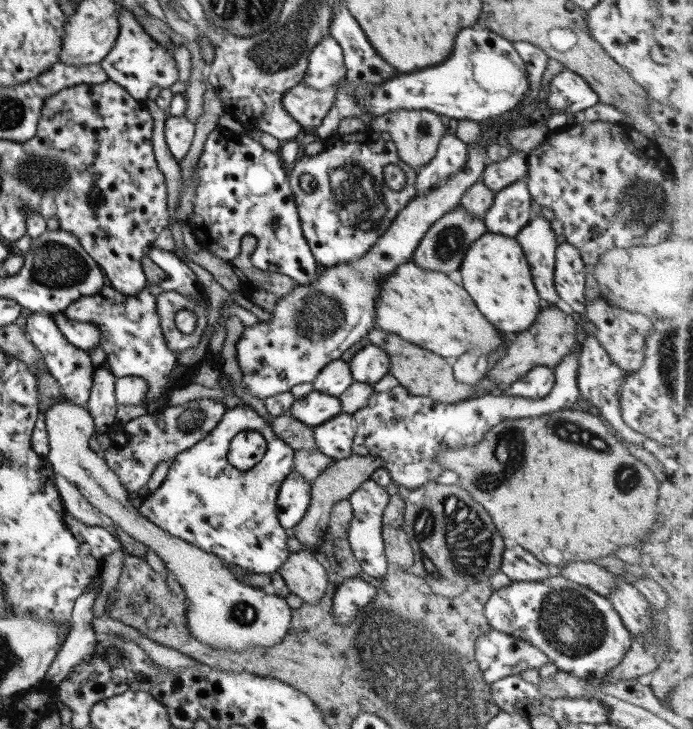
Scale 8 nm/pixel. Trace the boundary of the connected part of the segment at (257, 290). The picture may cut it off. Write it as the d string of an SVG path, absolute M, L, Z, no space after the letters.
M244 236L240 242L239 254L228 263L239 279L239 292L259 308L271 313L275 301L285 296L296 285L296 282L283 274L255 268L250 261L255 247L255 237Z

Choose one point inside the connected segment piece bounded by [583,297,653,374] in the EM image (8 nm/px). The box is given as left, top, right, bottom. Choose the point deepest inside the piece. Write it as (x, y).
(621, 333)

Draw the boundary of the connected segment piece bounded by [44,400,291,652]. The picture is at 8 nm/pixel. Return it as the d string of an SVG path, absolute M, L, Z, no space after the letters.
M54 402L44 414L47 431L48 452L44 459L54 474L60 474L81 493L81 496L101 515L105 515L115 526L119 526L133 540L141 542L155 552L165 569L175 576L175 581L187 601L185 625L193 639L209 648L224 648L239 652L248 648L267 648L279 645L289 629L290 608L285 599L265 594L260 589L239 582L233 572L223 567L214 554L186 543L168 532L162 531L154 522L140 515L129 498L129 492L119 477L111 470L103 457L87 447L87 440L95 434L92 416L84 406Z

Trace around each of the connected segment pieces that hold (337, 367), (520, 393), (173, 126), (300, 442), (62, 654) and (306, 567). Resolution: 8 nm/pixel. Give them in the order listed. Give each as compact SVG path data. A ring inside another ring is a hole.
M340 358L325 365L311 386L317 392L338 397L353 381L346 358Z
M537 366L529 370L519 380L512 382L507 390L511 396L537 400L543 398L551 390L553 383L554 369Z
M167 116L163 123L166 150L178 162L187 154L192 138L194 124L182 116Z
M288 411L281 416L271 416L273 419L267 423L271 430L287 446L295 450L311 450L316 448L313 431L302 422L295 420Z
M89 583L89 587L85 587L81 596L75 599L70 616L71 630L65 634L63 644L43 678L51 686L57 687L76 664L90 660L90 656L95 655L95 646L99 646L100 638L91 628L94 618L91 609L98 593L95 584Z
M307 550L289 552L277 573L289 593L300 598L303 603L317 603L327 589L327 576L323 566Z

